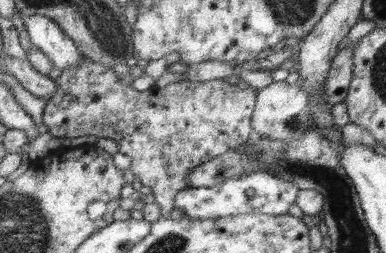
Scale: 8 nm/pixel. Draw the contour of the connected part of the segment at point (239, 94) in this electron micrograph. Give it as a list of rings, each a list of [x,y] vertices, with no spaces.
[[[83,57],[79,66],[62,70],[60,77],[55,80],[55,93],[46,103],[43,112],[44,126],[55,137],[78,138],[94,135],[115,140],[119,151],[132,159],[129,169],[135,178],[152,189],[155,202],[160,205],[161,216],[170,216],[174,209],[175,194],[189,188],[187,178],[196,166],[209,162],[227,150],[242,147],[254,133],[251,118],[258,90],[251,86],[241,88],[224,79],[214,79],[208,82],[179,81],[163,88],[155,87],[140,92],[132,85],[124,85],[120,80],[114,69]]]

